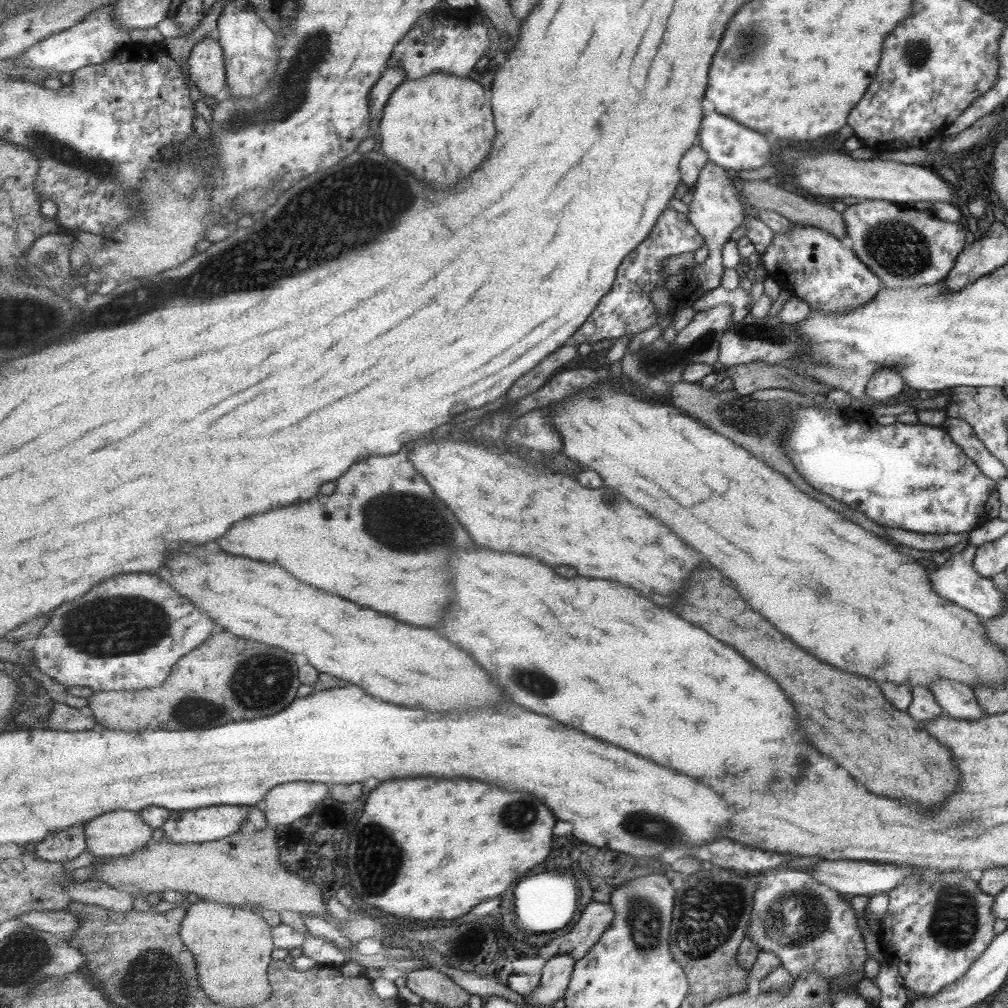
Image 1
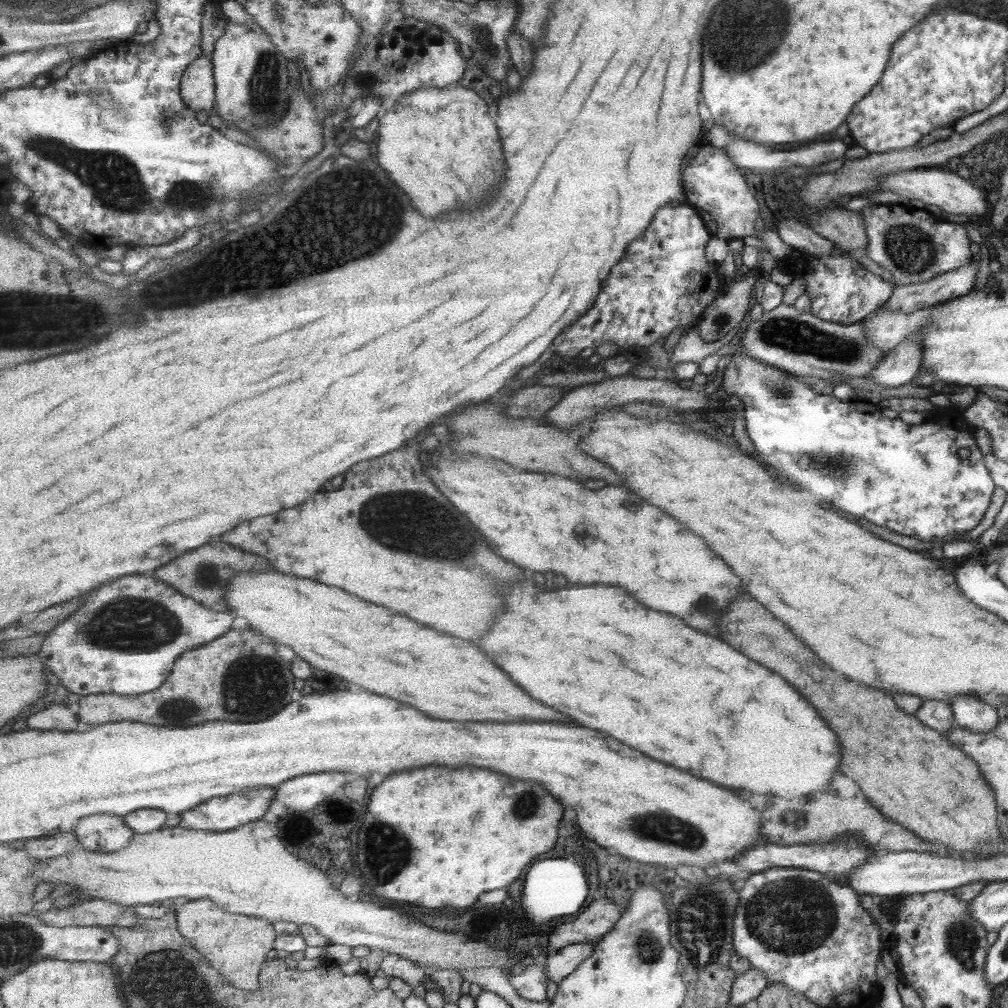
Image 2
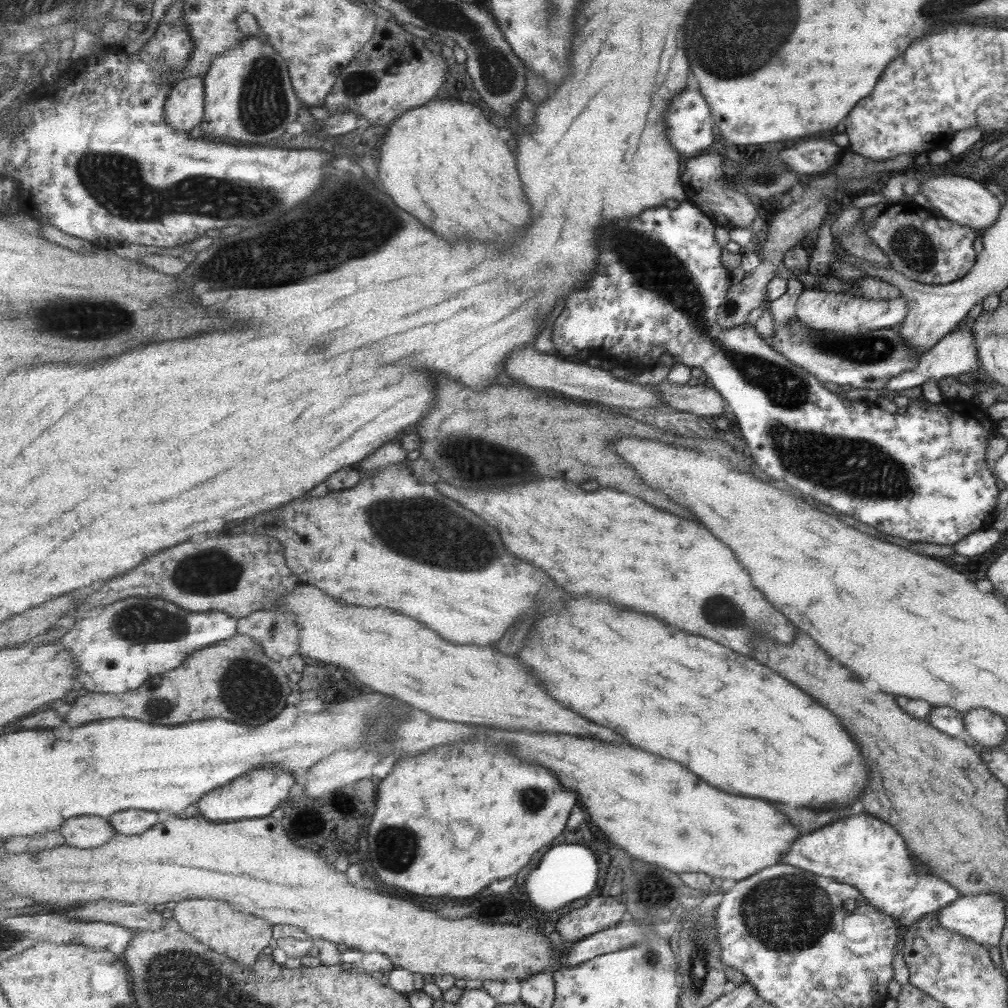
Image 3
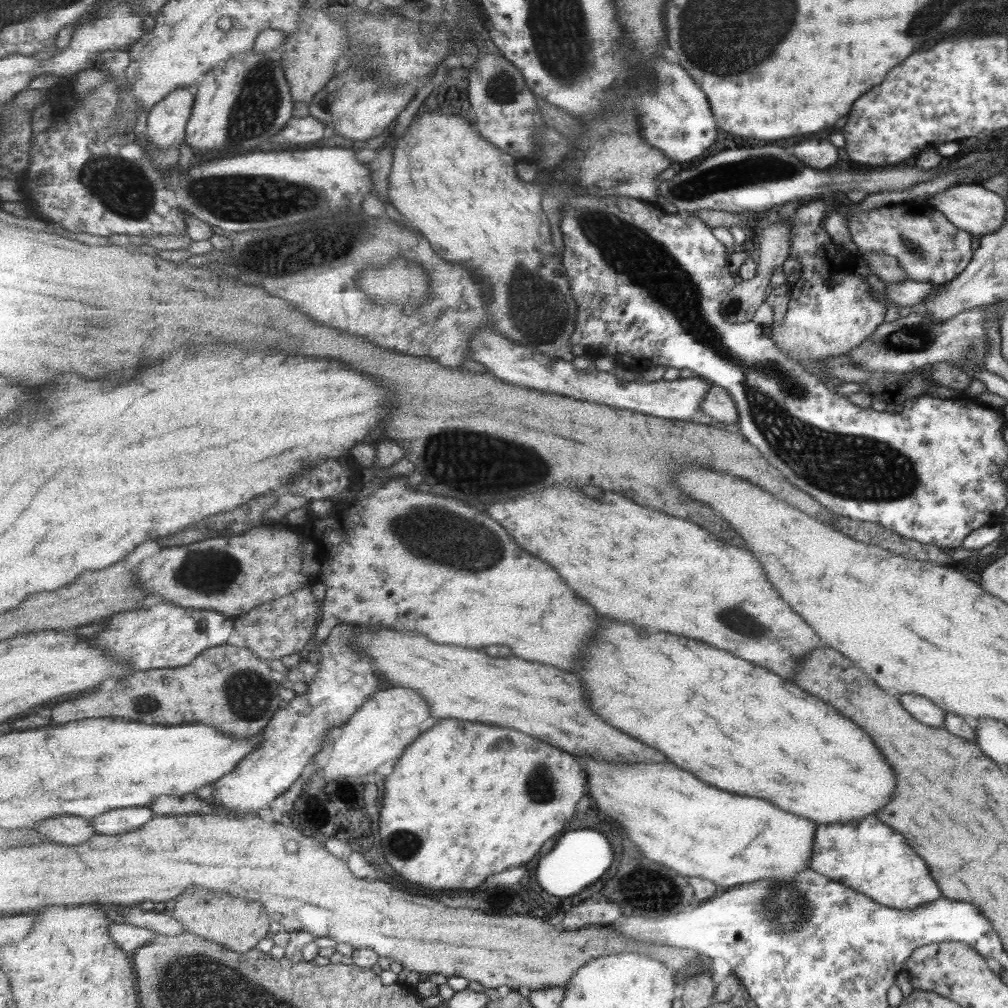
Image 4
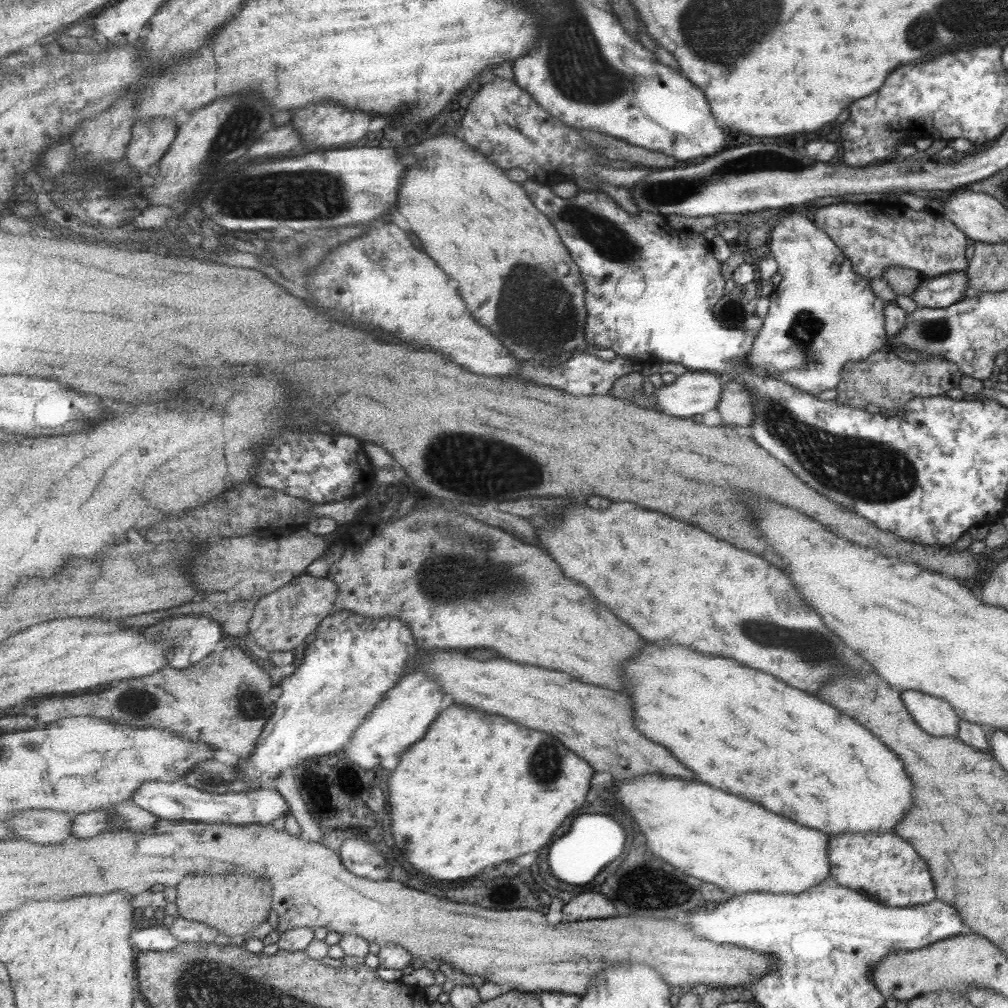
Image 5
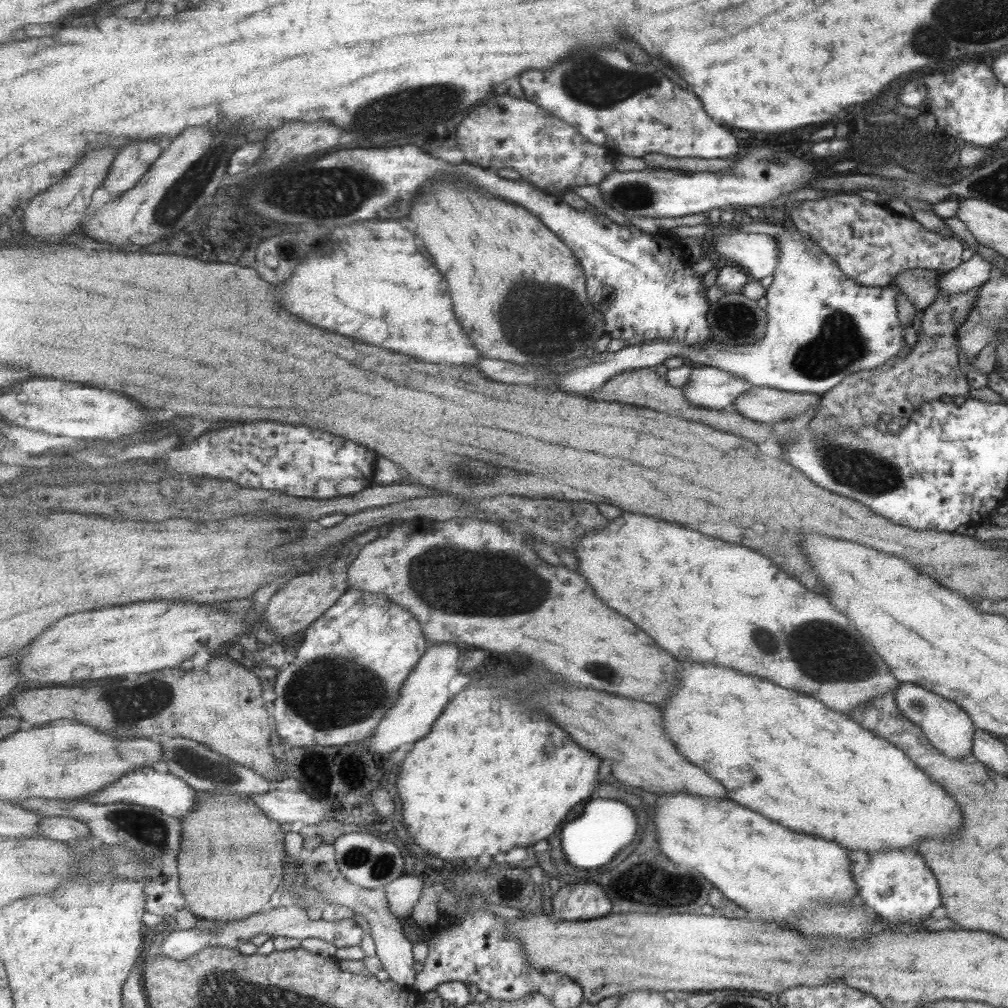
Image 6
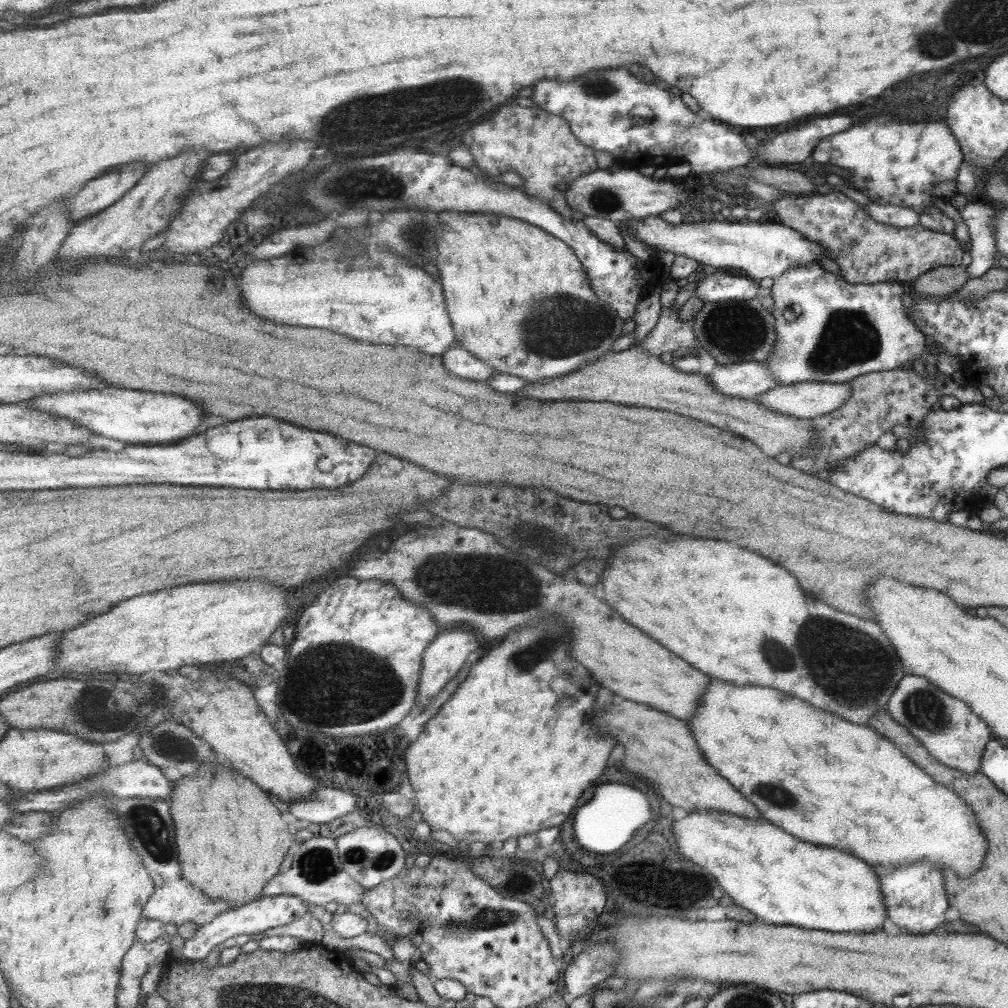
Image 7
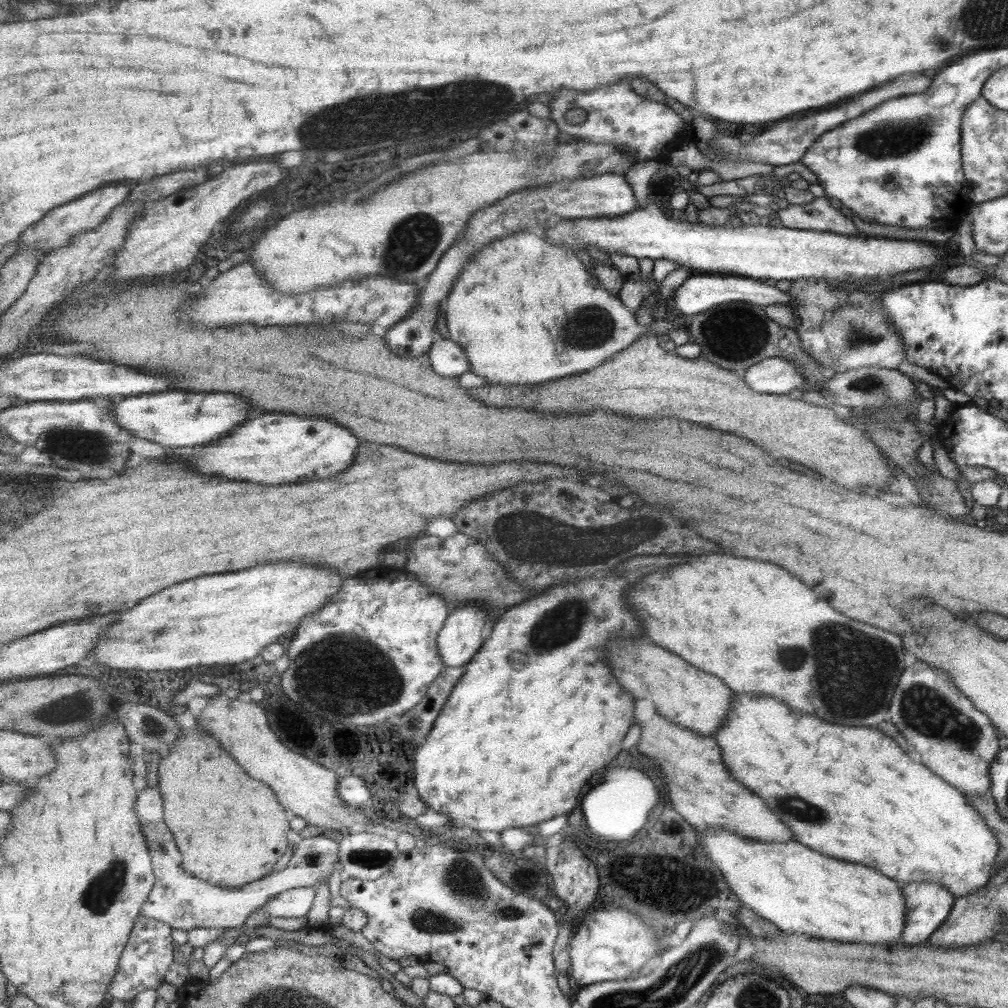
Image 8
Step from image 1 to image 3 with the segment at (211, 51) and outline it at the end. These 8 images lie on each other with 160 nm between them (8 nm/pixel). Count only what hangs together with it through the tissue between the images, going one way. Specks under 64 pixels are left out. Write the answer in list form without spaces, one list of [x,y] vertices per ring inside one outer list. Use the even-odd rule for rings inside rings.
[[[203,76],[178,81],[167,97],[166,121],[177,132],[191,132],[206,115],[206,83]]]

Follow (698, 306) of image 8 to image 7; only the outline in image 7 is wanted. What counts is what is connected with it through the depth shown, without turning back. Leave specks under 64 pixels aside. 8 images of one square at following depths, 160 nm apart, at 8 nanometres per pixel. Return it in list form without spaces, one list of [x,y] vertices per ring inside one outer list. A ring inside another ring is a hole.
[[[721,270],[698,281],[695,295],[705,303],[760,297],[759,287],[751,277],[731,276]]]

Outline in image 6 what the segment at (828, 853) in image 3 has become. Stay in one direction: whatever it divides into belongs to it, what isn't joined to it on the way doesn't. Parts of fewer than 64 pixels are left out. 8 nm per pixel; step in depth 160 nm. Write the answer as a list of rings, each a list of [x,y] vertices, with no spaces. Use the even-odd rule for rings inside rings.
[[[900,848],[891,852],[848,852],[850,871],[858,886],[857,899],[873,908],[882,920],[889,923],[924,921],[942,904],[938,879],[915,850]]]

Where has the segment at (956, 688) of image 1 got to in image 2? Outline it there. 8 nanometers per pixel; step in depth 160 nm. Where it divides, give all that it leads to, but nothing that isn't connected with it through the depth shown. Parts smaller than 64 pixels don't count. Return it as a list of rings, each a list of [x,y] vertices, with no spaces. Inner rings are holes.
[[[956,696],[949,705],[954,716],[954,725],[971,732],[989,732],[998,722],[996,708],[969,696]]]

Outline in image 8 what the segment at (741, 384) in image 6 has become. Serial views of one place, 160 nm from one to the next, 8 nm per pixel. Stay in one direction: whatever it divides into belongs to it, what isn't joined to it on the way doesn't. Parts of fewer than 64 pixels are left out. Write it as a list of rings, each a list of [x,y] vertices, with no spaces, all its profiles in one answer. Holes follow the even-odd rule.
[[[771,357],[747,369],[751,388],[763,394],[787,395],[800,392],[805,384],[800,370],[790,360]]]

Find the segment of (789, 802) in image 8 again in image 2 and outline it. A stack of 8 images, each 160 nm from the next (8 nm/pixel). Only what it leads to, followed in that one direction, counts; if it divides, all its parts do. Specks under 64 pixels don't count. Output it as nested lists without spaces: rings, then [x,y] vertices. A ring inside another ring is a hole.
[[[533,580],[521,582],[521,586],[509,586],[507,592],[507,608],[499,616],[499,622],[495,624],[493,638],[483,640],[483,648],[487,652],[507,652],[507,654],[489,654],[505,672],[519,684],[525,684],[521,688],[527,688],[531,696],[535,696],[539,702],[559,708],[559,712],[571,716],[579,724],[609,724],[609,726],[589,726],[593,730],[607,732],[609,736],[623,740],[623,744],[631,748],[639,748],[643,754],[663,760],[665,764],[673,764],[677,768],[683,768],[687,772],[693,772],[693,776],[711,780],[715,784],[723,784],[725,788],[739,788],[739,790],[751,790],[757,794],[773,794],[773,796],[803,796],[809,792],[817,792],[825,788],[831,780],[831,772],[839,766],[839,742],[835,734],[827,728],[827,724],[817,716],[817,712],[807,704],[783,678],[767,670],[765,666],[753,662],[745,654],[731,648],[727,642],[707,636],[703,632],[697,632],[689,628],[683,620],[675,616],[667,616],[667,612],[655,612],[649,610],[645,604],[639,604],[635,598],[627,594],[623,588],[613,586],[573,586],[563,588],[557,592],[539,592]]]

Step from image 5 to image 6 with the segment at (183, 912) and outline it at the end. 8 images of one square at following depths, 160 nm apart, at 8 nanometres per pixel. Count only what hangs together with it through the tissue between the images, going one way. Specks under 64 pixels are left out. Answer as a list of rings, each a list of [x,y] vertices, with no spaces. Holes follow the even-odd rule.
[[[197,791],[196,798],[199,800],[194,809],[181,820],[182,847],[178,855],[180,887],[190,904],[189,910],[199,919],[223,922],[240,921],[265,910],[283,883],[286,828],[247,795]]]

